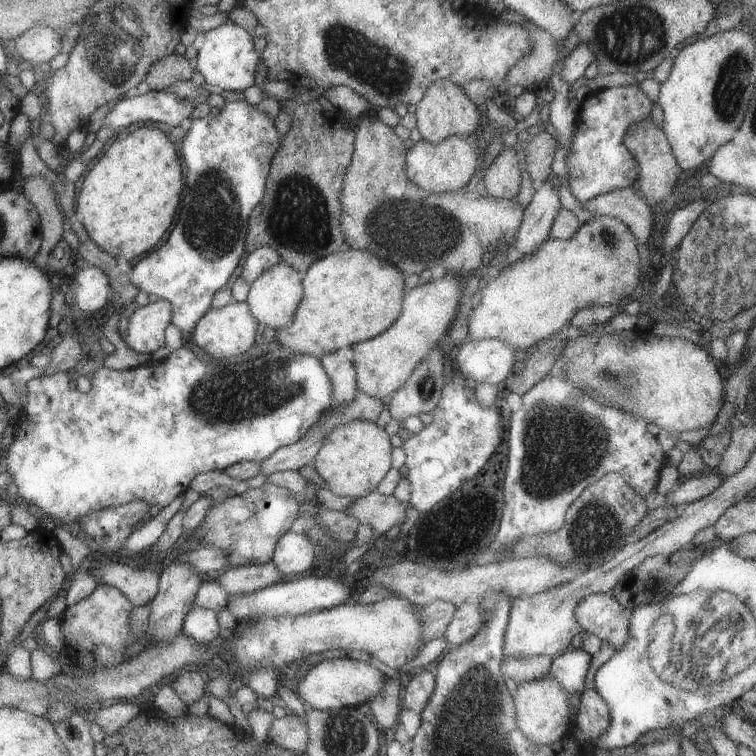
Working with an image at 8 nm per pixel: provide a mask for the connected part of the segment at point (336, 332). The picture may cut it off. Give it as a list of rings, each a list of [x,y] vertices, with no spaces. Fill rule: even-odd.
[[[349,248],[316,260],[301,279],[303,296],[293,314],[293,322],[274,332],[275,344],[289,348],[294,353],[316,356],[319,359],[323,354],[336,352],[343,346],[353,346],[385,332],[401,314],[401,302],[406,293],[403,290],[403,278],[405,277],[399,276],[397,268],[393,268],[393,264],[373,254],[369,256],[367,250]]]

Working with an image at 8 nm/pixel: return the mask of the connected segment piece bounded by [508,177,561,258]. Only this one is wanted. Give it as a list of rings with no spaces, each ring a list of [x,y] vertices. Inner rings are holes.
[[[551,177],[534,186],[533,196],[523,210],[521,224],[515,232],[515,240],[508,246],[515,246],[521,256],[529,256],[550,232],[555,215],[561,208],[557,197],[557,187],[549,184]]]

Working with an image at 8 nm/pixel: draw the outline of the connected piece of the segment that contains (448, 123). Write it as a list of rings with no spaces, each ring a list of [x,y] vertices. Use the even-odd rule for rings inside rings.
[[[439,79],[432,82],[416,104],[416,129],[421,138],[431,144],[439,144],[447,136],[466,136],[473,135],[475,130],[481,125],[479,122],[479,110],[473,104],[460,85],[453,84],[449,80]]]

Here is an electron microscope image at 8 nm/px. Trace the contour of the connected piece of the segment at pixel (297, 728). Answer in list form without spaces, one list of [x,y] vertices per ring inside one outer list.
[[[294,715],[274,718],[269,726],[266,740],[278,745],[281,750],[303,754],[308,738],[304,722]]]

